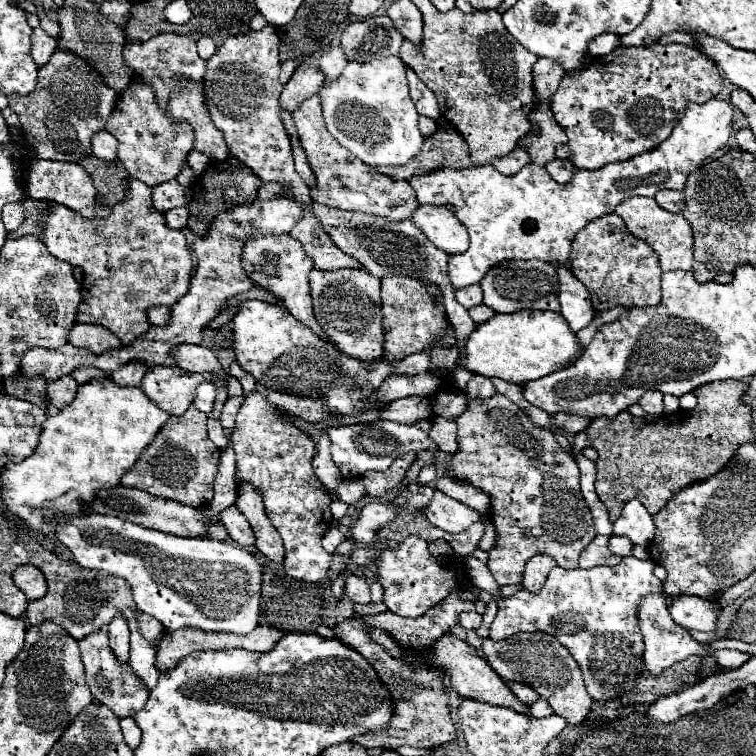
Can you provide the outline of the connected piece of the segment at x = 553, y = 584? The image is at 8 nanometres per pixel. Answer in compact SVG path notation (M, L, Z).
M623 557L617 567L555 567L539 593L521 589L499 601L495 621L491 623L491 639L501 641L519 631L549 633L577 661L587 693L595 703L623 697L627 689L633 689L643 671L645 643L637 619L641 599L645 595L661 595L667 603L673 601L673 597L663 591L663 583L653 575L653 567L653 561L641 561L635 557Z

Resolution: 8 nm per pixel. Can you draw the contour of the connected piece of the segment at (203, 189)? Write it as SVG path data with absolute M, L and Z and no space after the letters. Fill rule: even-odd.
M233 155L225 161L211 161L207 165L207 169L193 183L193 203L187 205L191 211L187 227L197 237L205 237L217 213L231 211L231 207L239 207L239 205L247 205L247 203L255 201L259 187L261 187L261 179L257 179L257 175L253 175L253 171L249 167L245 167Z

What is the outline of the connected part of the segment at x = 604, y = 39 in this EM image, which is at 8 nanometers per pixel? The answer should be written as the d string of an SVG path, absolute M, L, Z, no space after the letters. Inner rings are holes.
M609 33L609 35L599 35L597 39L593 39L593 43L589 45L589 51L593 57L601 57L611 53L615 47L619 45L619 35Z

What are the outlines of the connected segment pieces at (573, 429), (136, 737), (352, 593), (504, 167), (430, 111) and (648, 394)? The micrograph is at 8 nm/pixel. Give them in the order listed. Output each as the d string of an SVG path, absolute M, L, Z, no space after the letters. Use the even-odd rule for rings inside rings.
M555 413L553 421L557 427L561 427L563 431L569 431L569 433L581 433L591 423L589 417L579 417L579 415L571 415L571 413Z
M121 719L121 729L123 729L123 737L125 737L125 743L131 747L131 749L137 749L139 743L141 743L141 729L139 725L135 723L135 719Z
M349 575L345 581L345 595L353 601L353 603L369 603L371 601L371 593L369 593L369 583L365 581L365 577L359 575Z
M513 149L505 159L499 159L499 161L493 163L493 165L495 165L495 169L497 169L499 173L503 173L503 175L515 175L515 173L519 173L529 161L531 161L531 159L529 159L527 151L523 151L523 149Z
M407 67L407 79L409 79L409 89L411 89L411 99L415 101L419 115L427 115L431 119L437 119L441 113L439 113L437 99L433 95L433 91L415 75L415 71L411 67Z
M645 391L645 395L639 399L639 405L649 415L663 415L663 393L661 391Z

